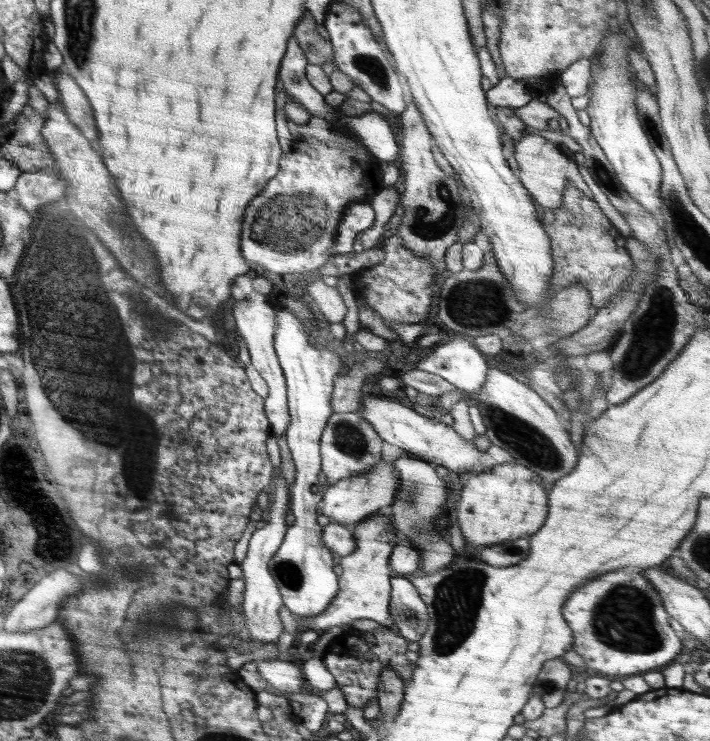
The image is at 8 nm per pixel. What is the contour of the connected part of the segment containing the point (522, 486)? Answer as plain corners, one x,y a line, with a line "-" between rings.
518,462
494,463
486,471
467,475
451,518
458,520
466,542
480,549
534,534
548,516
548,502
548,486
530,468

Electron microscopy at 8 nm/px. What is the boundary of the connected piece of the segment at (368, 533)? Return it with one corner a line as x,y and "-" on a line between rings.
377,511
356,523
353,533
356,548
348,556
341,558
340,566
343,572
338,580
338,594
332,599
330,606
319,615
312,617
294,615
299,631
312,630
320,635
327,632
331,626
351,624
354,620
362,620
362,618
369,618
392,628
394,624
394,617
390,613
392,576
388,565
390,555
397,543
396,531
392,527
390,518

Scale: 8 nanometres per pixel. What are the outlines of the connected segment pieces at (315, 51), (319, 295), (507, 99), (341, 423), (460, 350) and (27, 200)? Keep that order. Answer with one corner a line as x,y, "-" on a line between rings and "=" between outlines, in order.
308,9
304,11
304,16
300,17
300,21
296,23
293,36
304,51
308,63
320,65
320,67
328,61
335,64
332,45
318,34
317,22
=
317,277
308,286
309,295
318,305
318,310
324,314
330,323
342,322
348,314
344,298
337,288
329,287
321,277
=
508,76
501,78
486,93
486,99
491,106
510,106
515,109
520,108
533,99
532,89
526,87
526,83
510,78
=
333,412
319,443
321,470
326,475
327,486
348,477
360,476
360,473
374,467
382,459
382,443
372,424
366,421
360,412
=
448,333
432,354
418,363
418,369
437,374
462,391
473,394
486,381
490,359
475,347
472,339
=
45,170
22,173
14,186
16,200
34,217
38,208
48,203
61,203
67,185
59,176
48,175

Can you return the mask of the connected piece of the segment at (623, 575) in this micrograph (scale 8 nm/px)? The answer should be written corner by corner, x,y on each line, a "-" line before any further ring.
624,567
604,573
576,587
562,607
563,620
572,629
572,649
582,657
588,668
602,674
638,674
650,668
658,668
678,656
682,648
682,635
676,636
668,623
669,614
662,605
662,599
654,585
646,579
644,571

